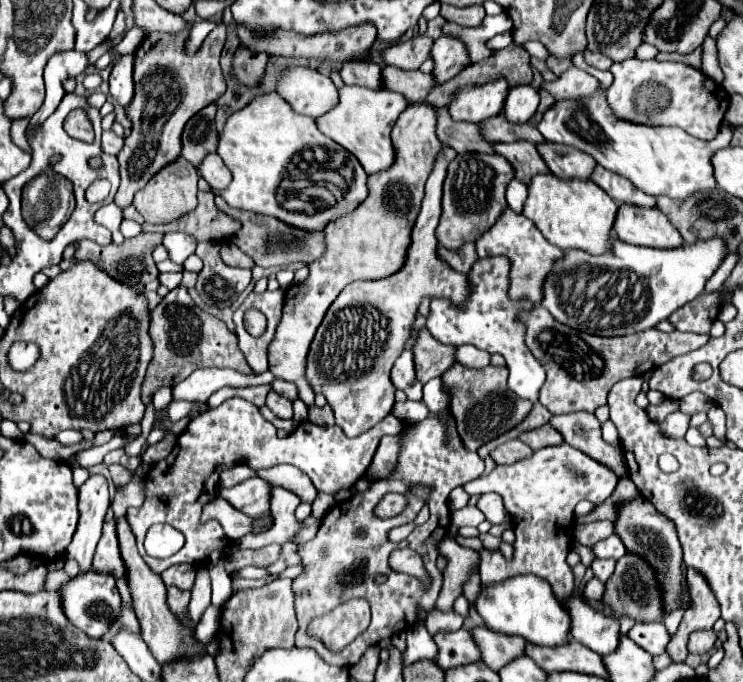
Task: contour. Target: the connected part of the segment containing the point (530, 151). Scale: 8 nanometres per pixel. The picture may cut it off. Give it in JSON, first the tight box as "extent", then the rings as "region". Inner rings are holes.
{"extent":[492,141,548,183],"region":[[[512,141],[512,143],[492,143],[494,153],[508,159],[514,167],[514,177],[522,183],[530,183],[530,179],[538,173],[548,173],[546,163],[536,153],[536,147],[530,141]]]}

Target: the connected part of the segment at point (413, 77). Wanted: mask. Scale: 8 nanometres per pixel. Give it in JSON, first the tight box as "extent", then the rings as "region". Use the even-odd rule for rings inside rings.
{"extent":[382,67,434,103],"region":[[[384,67],[382,73],[384,73],[384,87],[390,91],[396,91],[396,93],[402,93],[410,103],[426,97],[434,85],[432,75],[426,75],[420,71]]]}

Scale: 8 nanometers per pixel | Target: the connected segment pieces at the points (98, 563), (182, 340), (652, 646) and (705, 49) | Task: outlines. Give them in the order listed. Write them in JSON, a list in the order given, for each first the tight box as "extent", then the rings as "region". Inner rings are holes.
[{"extent":[92,521,126,577],"region":[[[106,521],[102,529],[102,537],[96,547],[96,555],[92,565],[102,573],[112,573],[116,577],[126,577],[126,567],[120,559],[120,549],[116,541],[116,525],[114,521]]]},{"extent":[142,287,254,405],"region":[[[184,287],[172,289],[152,311],[150,335],[154,341],[154,359],[142,383],[144,405],[152,403],[152,397],[160,387],[174,387],[200,367],[230,367],[244,375],[254,375],[254,371],[246,363],[246,357],[240,353],[236,335],[228,331],[224,321],[202,311]]]},{"extent":[628,621,670,655],"region":[[[652,621],[652,623],[636,623],[630,631],[628,637],[638,643],[644,651],[650,655],[660,655],[666,651],[666,645],[670,641],[670,635],[664,627],[662,621]]]},{"extent":[702,35,722,83],"region":[[[710,35],[702,43],[702,71],[712,81],[722,83],[722,71],[718,67],[718,59],[716,59],[716,43],[714,43],[714,39]]]}]

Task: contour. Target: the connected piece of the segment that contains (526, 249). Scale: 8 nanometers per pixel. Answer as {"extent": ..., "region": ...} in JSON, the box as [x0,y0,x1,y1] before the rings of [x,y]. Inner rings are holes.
{"extent":[476,207,562,305],"region":[[[506,207],[500,215],[500,219],[476,239],[476,253],[478,257],[492,257],[492,255],[506,255],[512,261],[510,269],[510,295],[514,299],[528,297],[540,305],[542,301],[542,283],[546,273],[552,269],[552,263],[560,259],[562,249],[554,247],[544,239],[544,235],[536,229],[536,225],[526,219],[520,213],[514,213],[510,207]]]}

